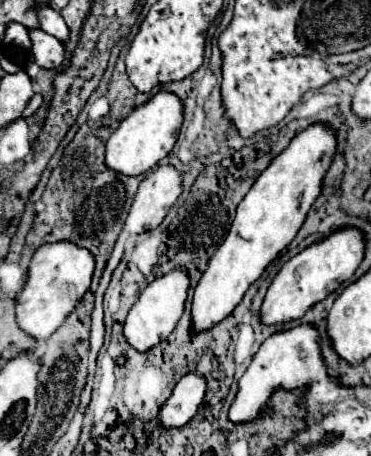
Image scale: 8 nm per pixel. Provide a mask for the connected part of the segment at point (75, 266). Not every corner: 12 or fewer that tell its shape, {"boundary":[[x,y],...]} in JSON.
{"boundary":[[41,245],[17,295],[17,325],[45,341],[91,285],[95,261]]}

